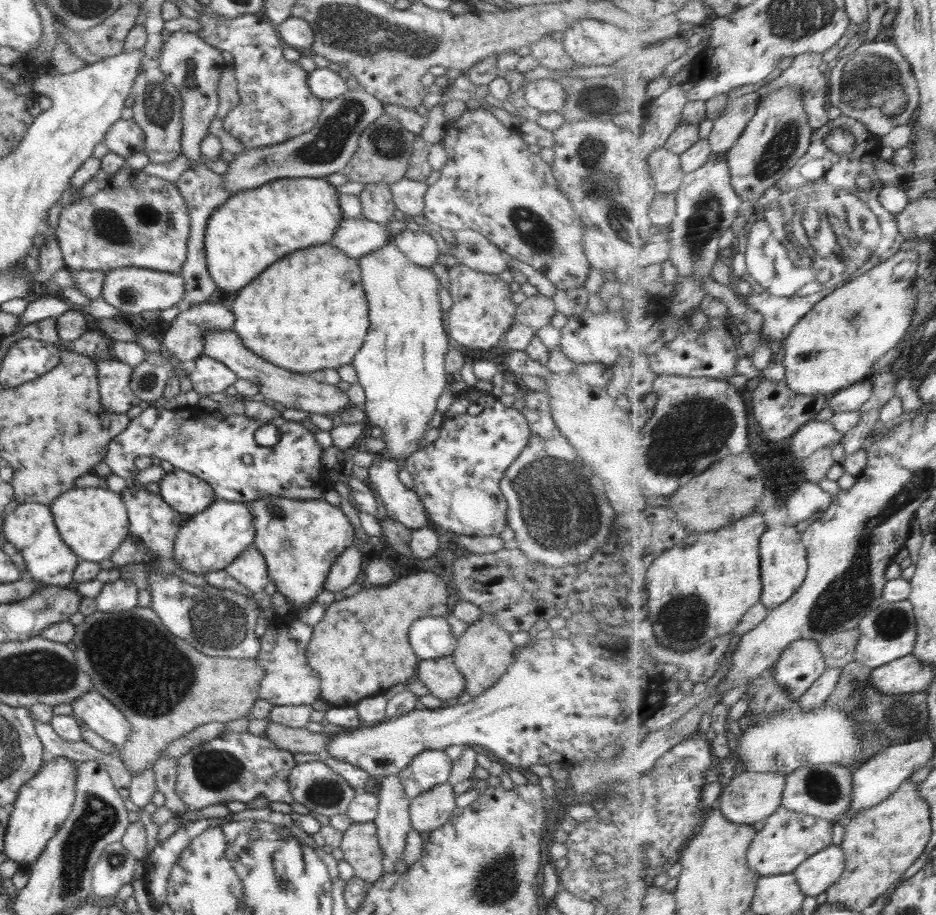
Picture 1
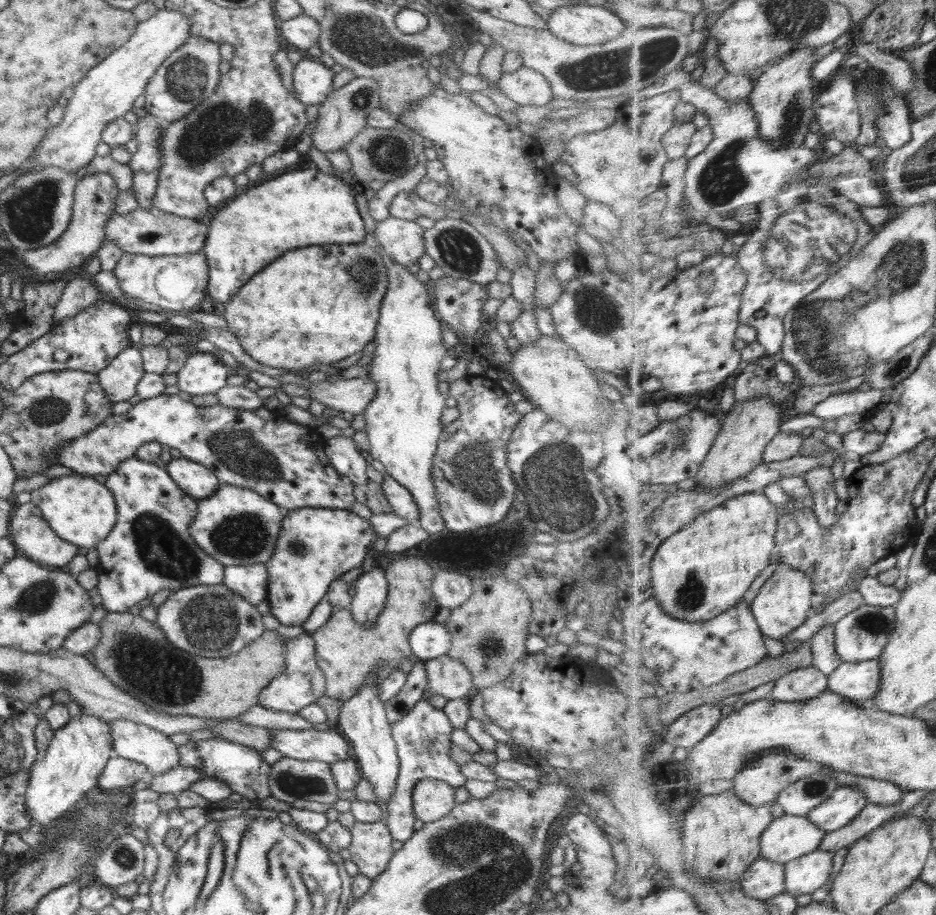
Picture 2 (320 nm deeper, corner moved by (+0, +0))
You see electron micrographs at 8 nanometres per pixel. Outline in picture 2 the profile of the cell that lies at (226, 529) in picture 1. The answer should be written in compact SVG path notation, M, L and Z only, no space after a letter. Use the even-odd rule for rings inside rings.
M219 485L214 494L198 502L198 514L189 531L194 542L224 566L265 564L274 552L286 510L252 489Z

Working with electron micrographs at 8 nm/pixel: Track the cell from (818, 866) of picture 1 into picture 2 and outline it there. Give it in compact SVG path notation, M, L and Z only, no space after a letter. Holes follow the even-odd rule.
M815 850L787 864L787 888L793 896L813 894L826 886L834 870L835 852Z

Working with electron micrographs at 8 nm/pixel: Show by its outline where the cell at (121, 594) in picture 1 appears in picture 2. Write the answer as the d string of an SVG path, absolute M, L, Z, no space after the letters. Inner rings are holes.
M136 456L122 459L118 468L105 480L106 488L114 495L119 517L108 536L95 544L99 556L97 591L108 612L129 612L140 601L159 590L178 590L188 586L222 584L225 566L204 552L189 531L198 514L198 503L188 496L168 474L166 469Z

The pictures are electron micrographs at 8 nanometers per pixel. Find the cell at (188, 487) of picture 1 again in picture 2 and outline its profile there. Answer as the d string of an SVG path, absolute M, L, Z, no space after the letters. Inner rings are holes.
M182 456L173 458L167 464L166 470L172 480L197 502L214 494L220 485L209 468Z

